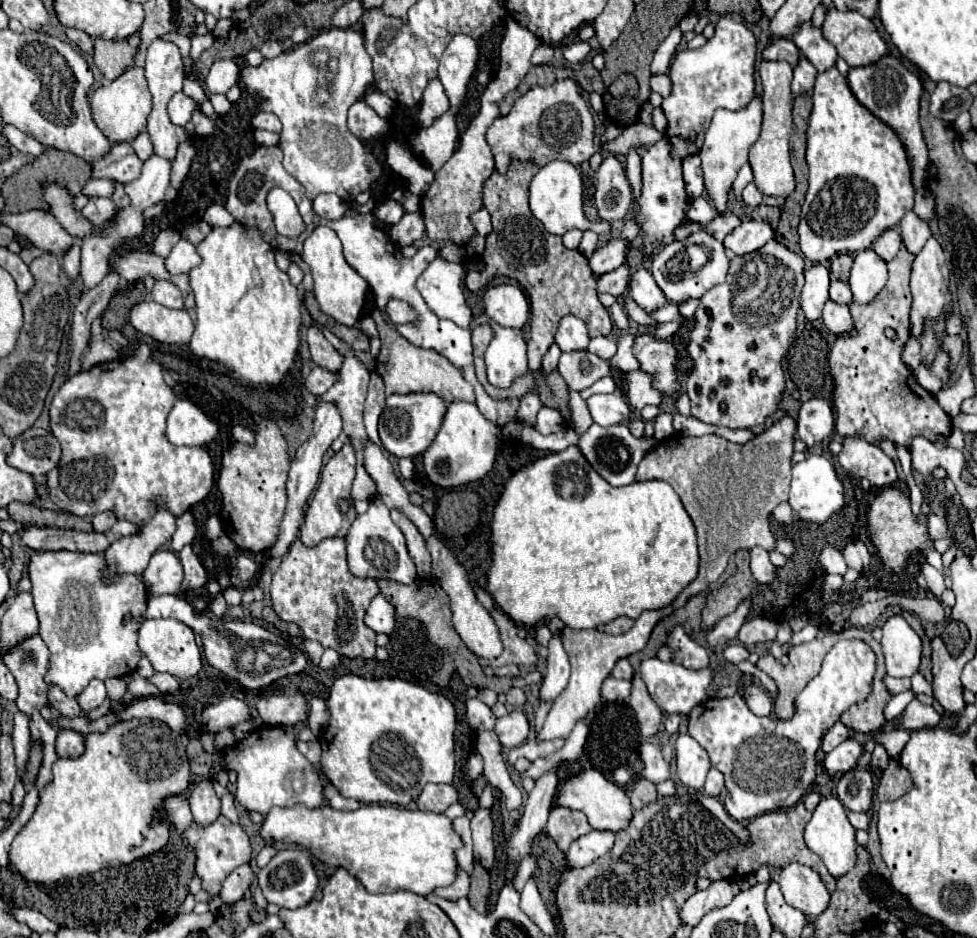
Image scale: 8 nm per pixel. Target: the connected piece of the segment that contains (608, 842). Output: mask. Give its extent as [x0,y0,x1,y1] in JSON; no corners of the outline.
[567,831,615,867]

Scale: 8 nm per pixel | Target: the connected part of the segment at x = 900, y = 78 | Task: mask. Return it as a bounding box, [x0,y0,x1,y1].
[847,55,929,189]

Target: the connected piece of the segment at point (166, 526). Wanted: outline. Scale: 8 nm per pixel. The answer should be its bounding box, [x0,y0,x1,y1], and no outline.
[105,507,175,575]

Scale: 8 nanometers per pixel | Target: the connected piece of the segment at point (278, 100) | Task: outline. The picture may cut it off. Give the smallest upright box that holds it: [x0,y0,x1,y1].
[241,29,381,203]

